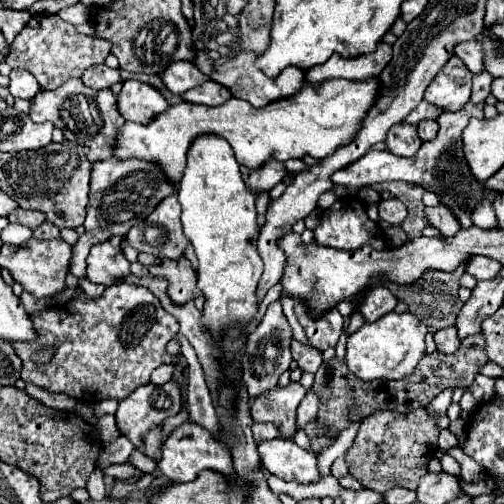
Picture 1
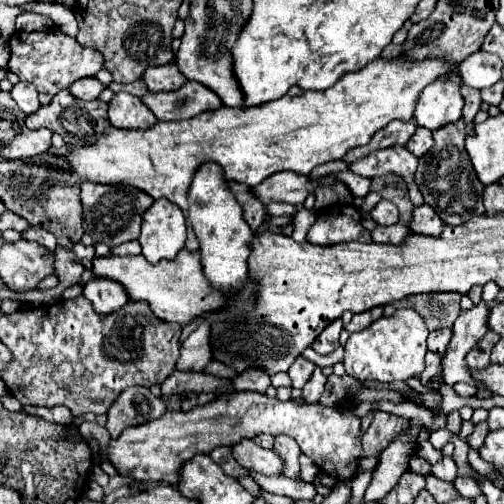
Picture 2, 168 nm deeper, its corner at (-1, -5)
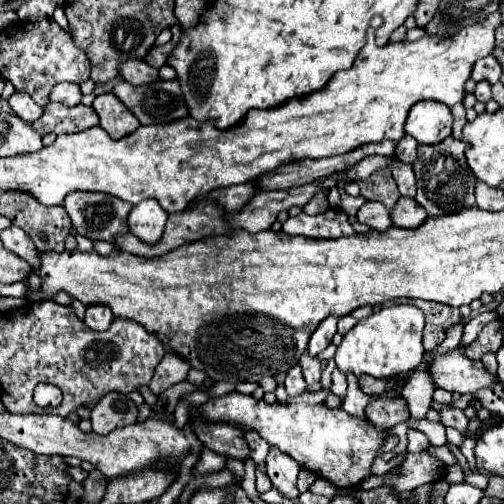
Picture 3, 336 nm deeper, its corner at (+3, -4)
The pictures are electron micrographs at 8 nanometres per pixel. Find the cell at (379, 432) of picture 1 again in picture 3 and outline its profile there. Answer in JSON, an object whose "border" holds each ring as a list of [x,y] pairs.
{"border":[[[376,397],[366,407],[366,419],[370,423],[374,423],[376,427],[390,429],[390,427],[394,427],[398,423],[408,421],[410,411],[408,411],[406,401],[402,401],[402,397],[396,397],[396,399]]]}

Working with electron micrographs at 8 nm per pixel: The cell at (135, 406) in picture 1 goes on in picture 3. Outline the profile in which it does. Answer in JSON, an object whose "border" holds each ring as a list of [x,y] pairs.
{"border":[[[122,393],[104,395],[90,413],[92,431],[98,435],[108,435],[116,427],[132,425],[138,417],[138,407]]]}

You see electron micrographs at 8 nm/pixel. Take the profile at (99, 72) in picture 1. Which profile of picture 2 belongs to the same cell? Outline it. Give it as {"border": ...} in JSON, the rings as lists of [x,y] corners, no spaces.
{"border":[[[90,76],[90,78],[82,78],[82,80],[74,82],[74,84],[70,86],[70,92],[72,92],[76,98],[96,100],[104,88],[106,88],[106,86],[104,86],[100,80],[96,80],[94,76]]]}

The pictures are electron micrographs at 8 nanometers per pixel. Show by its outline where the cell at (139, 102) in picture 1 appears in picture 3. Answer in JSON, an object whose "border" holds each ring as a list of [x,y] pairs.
{"border":[[[112,93],[98,95],[92,103],[92,109],[100,117],[100,127],[112,139],[120,139],[124,135],[130,135],[140,127],[138,119]]]}

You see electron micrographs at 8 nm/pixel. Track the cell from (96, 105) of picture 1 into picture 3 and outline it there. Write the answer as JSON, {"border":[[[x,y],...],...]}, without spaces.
{"border":[[[48,103],[44,107],[44,115],[32,123],[32,127],[44,135],[44,133],[80,133],[84,129],[90,129],[98,125],[98,115],[94,113],[92,107],[86,105],[58,105],[58,103]]]}

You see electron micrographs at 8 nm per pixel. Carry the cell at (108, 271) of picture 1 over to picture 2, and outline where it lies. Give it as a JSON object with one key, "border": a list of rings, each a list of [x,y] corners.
{"border":[[[90,278],[84,286],[84,296],[94,304],[98,314],[110,314],[128,302],[124,286],[108,278]]]}

